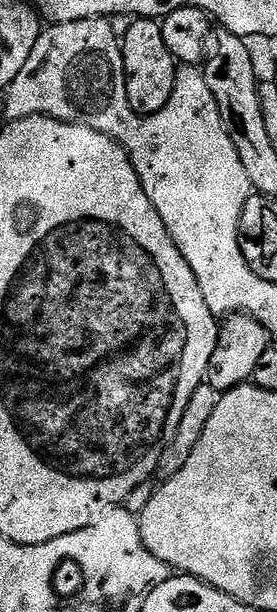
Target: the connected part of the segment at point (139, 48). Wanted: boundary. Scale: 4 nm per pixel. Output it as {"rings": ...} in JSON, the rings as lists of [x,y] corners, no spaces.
{"rings":[[[135,18],[132,26],[121,34],[121,61],[123,86],[127,89],[127,105],[134,114],[146,115],[161,112],[173,93],[177,61],[166,47],[158,21]]]}

